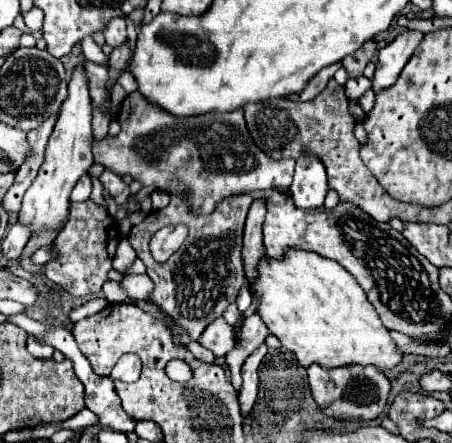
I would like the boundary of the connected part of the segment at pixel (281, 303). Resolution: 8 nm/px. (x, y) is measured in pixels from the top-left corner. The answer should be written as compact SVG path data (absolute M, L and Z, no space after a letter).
M286 249L282 259L260 257L258 275L250 283L250 291L260 301L256 313L268 331L276 335L282 347L292 351L304 367L318 363L332 369L360 363L388 371L402 359L402 353L376 317L362 287L332 259L304 249Z

